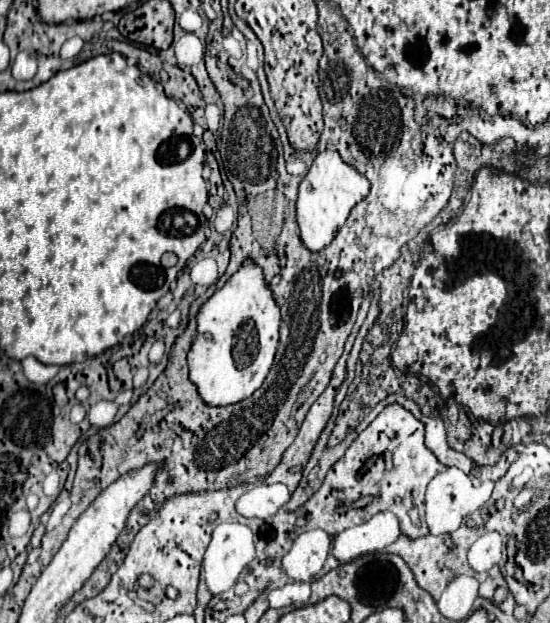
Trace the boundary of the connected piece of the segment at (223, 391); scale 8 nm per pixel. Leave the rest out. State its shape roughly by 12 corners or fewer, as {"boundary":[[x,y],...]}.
{"boundary":[[244,266],[198,312],[190,380],[208,406],[264,384],[280,310]]}

